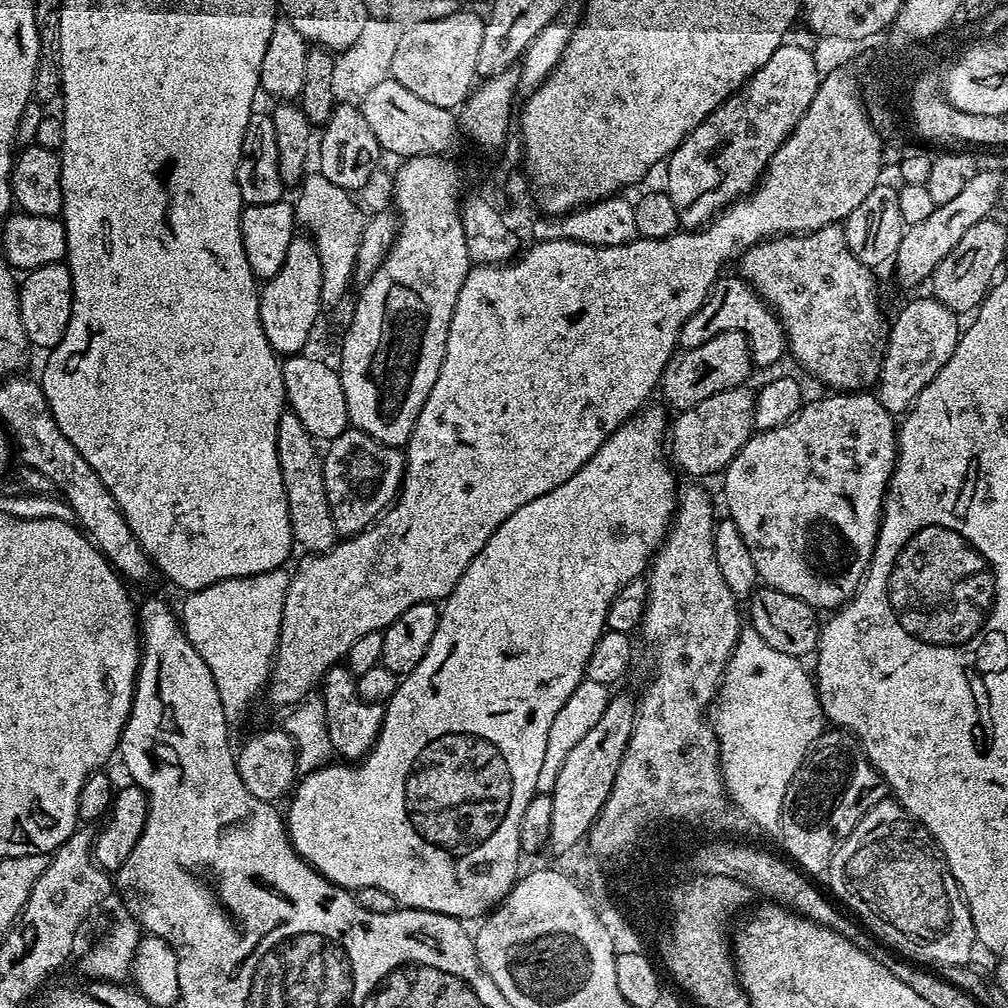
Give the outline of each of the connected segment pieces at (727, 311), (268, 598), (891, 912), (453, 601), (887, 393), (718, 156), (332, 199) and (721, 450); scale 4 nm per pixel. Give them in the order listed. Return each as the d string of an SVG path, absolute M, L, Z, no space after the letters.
M736 274L727 276L725 275L717 280L712 288L712 293L706 298L704 305L681 326L679 347L681 349L697 348L702 346L702 342L710 342L710 338L714 338L723 332L741 332L748 340L748 343L752 345L752 358L757 369L768 368L771 364L778 363L783 356L786 356L788 347L788 338L784 335L784 325L780 323L779 318L776 317L775 312L766 303L764 297L759 296L756 293L756 289L747 280Z
M284 568L230 578L187 593L184 605L178 608L186 638L214 674L214 686L218 686L218 698L222 698L222 710L230 722L242 719L252 699L265 691L280 637L289 579Z
M895 799L880 800L857 822L852 833L832 856L826 879L832 887L831 895L853 917L859 918L865 925L873 924L880 928L881 934L885 936L883 939L897 953L905 954L921 965L968 964L972 951L977 951L978 941L968 903L960 892L954 874L950 874L946 858L940 853L934 837L901 804L897 804Z
M652 407L641 408L632 419L618 426L618 430L614 430L614 434L610 434L610 438L606 438L606 442L602 442L595 454L574 475L566 478L562 486L554 486L550 494L542 494L542 498L526 502L522 510L514 510L514 514L510 514L510 518L506 518L506 522L502 522L502 526L494 530L486 546L478 550L474 562L466 566L462 578L458 578L454 590L443 601L434 638L430 638L430 646L426 646L422 662L418 662L418 666L414 666L414 670L410 670L401 679L394 694L386 702L382 730L371 752L359 763L329 762L323 768L307 773L295 785L287 801L288 812L286 808L288 837L291 838L296 853L307 864L318 869L331 884L349 890L378 886L378 890L394 894L397 905L455 916L461 922L487 916L497 904L506 899L510 889L516 885L522 872L520 823L522 814L526 814L526 806L537 795L536 782L542 770L542 757L546 755L546 737L550 735L554 714L562 710L562 702L566 702L566 698L570 698L570 694L574 694L576 687L586 679L584 671L586 664L590 662L590 654L594 654L598 638L606 630L606 614L610 610L610 602L618 594L618 590L626 586L626 582L647 573L653 556L672 527L672 517L676 514L678 487L676 488L676 480L672 477L673 465L665 459L665 409Z
M928 294L921 300L910 301L893 320L891 317L886 343L882 348L883 360L878 377L878 395L888 412L907 413L922 390L926 390L926 386L934 382L938 370L942 370L942 366L950 362L950 354L954 354L960 341L960 320L957 313L951 312L946 306L942 306L942 302Z
M787 42L780 45L770 58L733 94L725 104L720 104L688 137L672 152L666 161L668 185L666 191L677 210L679 227L699 230L730 204L747 197L760 183L772 155L782 142L796 129L802 114L814 102L814 94L822 79L822 71L816 65L813 53L801 46Z
M318 170L309 171L299 181L299 188L300 197L294 200L296 222L305 233L310 234L310 238L316 244L318 250L318 262L322 262L322 301L340 300L348 292L348 283L351 285L354 280L358 246L364 237L365 213L355 199L352 201L353 193L349 189L330 182L330 178L326 178Z
M748 386L722 390L722 394L710 394L710 398L702 398L698 406L687 408L679 413L670 424L670 460L677 469L689 472L692 476L712 476L727 468L728 463L735 458L738 450L746 446L752 435L756 423L754 422L754 408L756 406L756 392Z

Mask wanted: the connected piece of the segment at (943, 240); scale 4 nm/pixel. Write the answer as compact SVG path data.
M978 170L974 178L970 178L968 185L953 200L945 204L937 204L930 218L925 218L923 222L917 224L907 225L894 257L897 278L904 284L920 284L923 280L925 283L938 266L938 262L942 262L942 258L946 258L946 254L950 254L950 250L958 246L962 234L966 234L966 230L974 226L974 222L993 215L992 207L997 207L1000 199L1001 179L1001 173Z

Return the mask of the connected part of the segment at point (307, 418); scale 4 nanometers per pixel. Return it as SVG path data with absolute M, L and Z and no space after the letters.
M309 354L287 356L281 361L285 399L289 409L298 415L306 430L318 442L331 442L342 434L350 421L345 406L345 391L339 371Z

